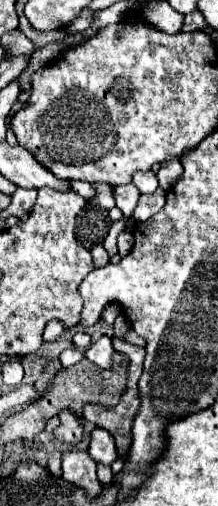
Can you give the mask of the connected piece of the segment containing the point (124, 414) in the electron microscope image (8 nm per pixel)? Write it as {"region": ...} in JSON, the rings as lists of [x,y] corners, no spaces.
{"region":[[[114,338],[116,350],[122,350],[130,358],[128,366],[128,386],[116,406],[96,406],[96,404],[84,404],[82,416],[86,420],[96,422],[96,426],[106,428],[118,446],[118,456],[126,458],[132,444],[132,420],[136,416],[136,408],[140,406],[138,398],[138,380],[142,374],[142,362],[144,362],[144,348],[130,346],[122,338]]]}

